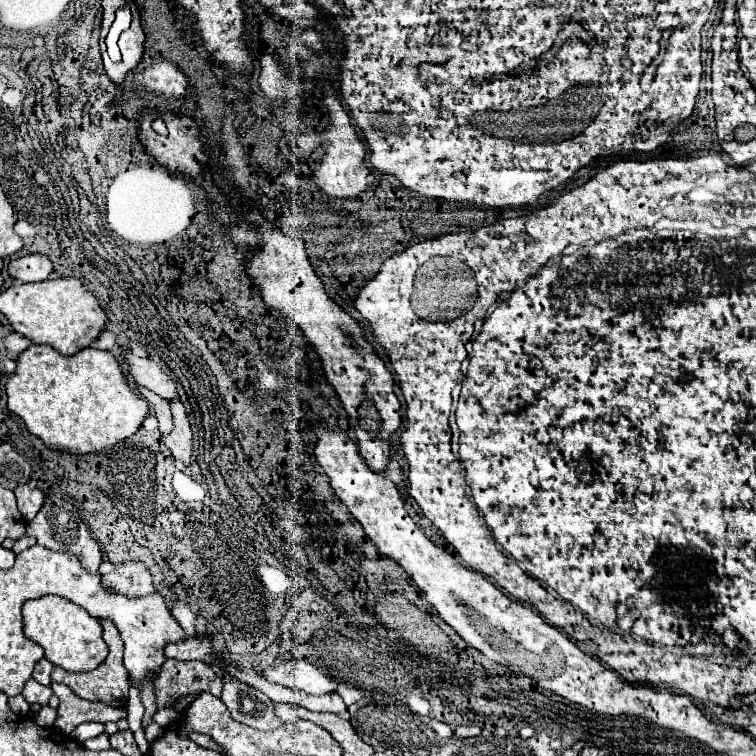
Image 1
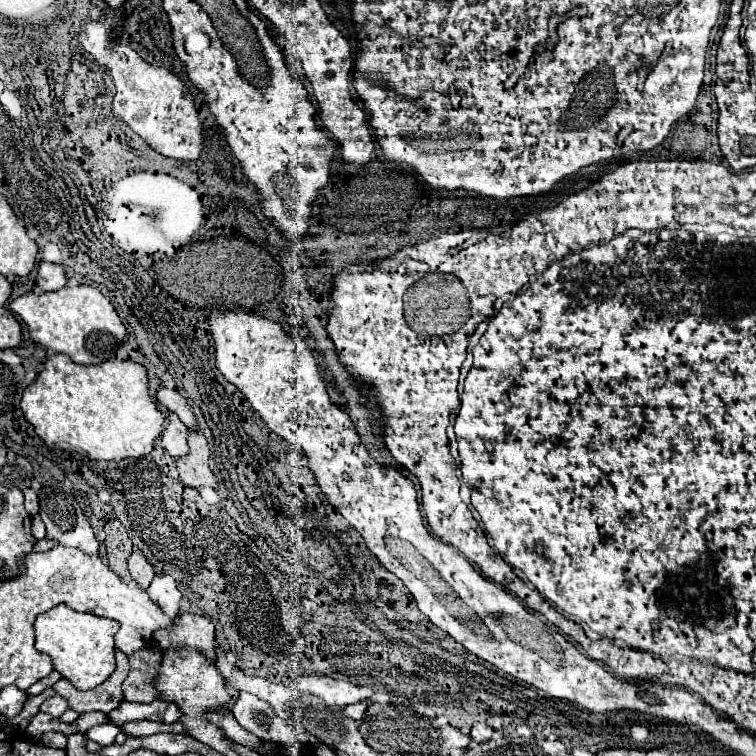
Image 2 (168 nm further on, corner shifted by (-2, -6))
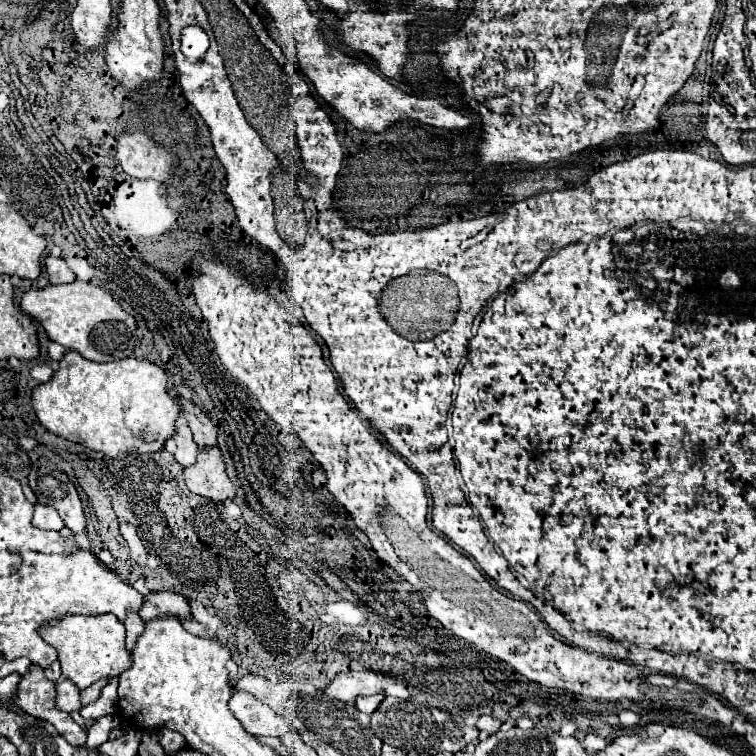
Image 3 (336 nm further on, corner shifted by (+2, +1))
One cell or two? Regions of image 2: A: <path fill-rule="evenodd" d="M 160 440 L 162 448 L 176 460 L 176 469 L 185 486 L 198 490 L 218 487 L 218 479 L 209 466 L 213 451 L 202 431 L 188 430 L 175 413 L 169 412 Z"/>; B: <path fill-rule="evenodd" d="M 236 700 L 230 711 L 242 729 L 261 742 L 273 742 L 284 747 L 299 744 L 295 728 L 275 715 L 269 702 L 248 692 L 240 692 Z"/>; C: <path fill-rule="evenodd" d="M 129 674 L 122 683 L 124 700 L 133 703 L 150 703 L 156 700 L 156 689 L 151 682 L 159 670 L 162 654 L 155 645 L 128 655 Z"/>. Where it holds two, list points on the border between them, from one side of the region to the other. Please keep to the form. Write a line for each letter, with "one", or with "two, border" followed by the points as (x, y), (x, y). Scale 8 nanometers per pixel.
A: two, border (189, 430), (187, 434), (189, 452), (175, 459)
B: one
C: one

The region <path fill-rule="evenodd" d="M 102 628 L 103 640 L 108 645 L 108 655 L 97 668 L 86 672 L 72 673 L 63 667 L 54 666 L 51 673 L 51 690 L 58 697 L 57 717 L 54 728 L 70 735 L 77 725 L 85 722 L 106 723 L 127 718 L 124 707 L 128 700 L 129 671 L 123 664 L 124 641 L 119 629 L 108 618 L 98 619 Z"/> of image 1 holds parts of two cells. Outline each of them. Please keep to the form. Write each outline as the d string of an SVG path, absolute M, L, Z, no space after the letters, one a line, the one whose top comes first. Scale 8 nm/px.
M108 618L98 619L102 628L103 640L108 645L108 655L97 668L86 672L72 673L63 667L54 666L51 673L52 682L61 683L70 687L81 699L92 702L101 702L106 705L112 705L113 708L122 709L126 706L128 700L129 671L123 664L124 641L121 639L119 629L116 629L115 623Z
M51 682L50 687L59 700L54 728L62 733L70 735L77 725L85 722L105 724L108 721L116 722L127 718L124 708L113 708L105 703L81 699L67 685Z

